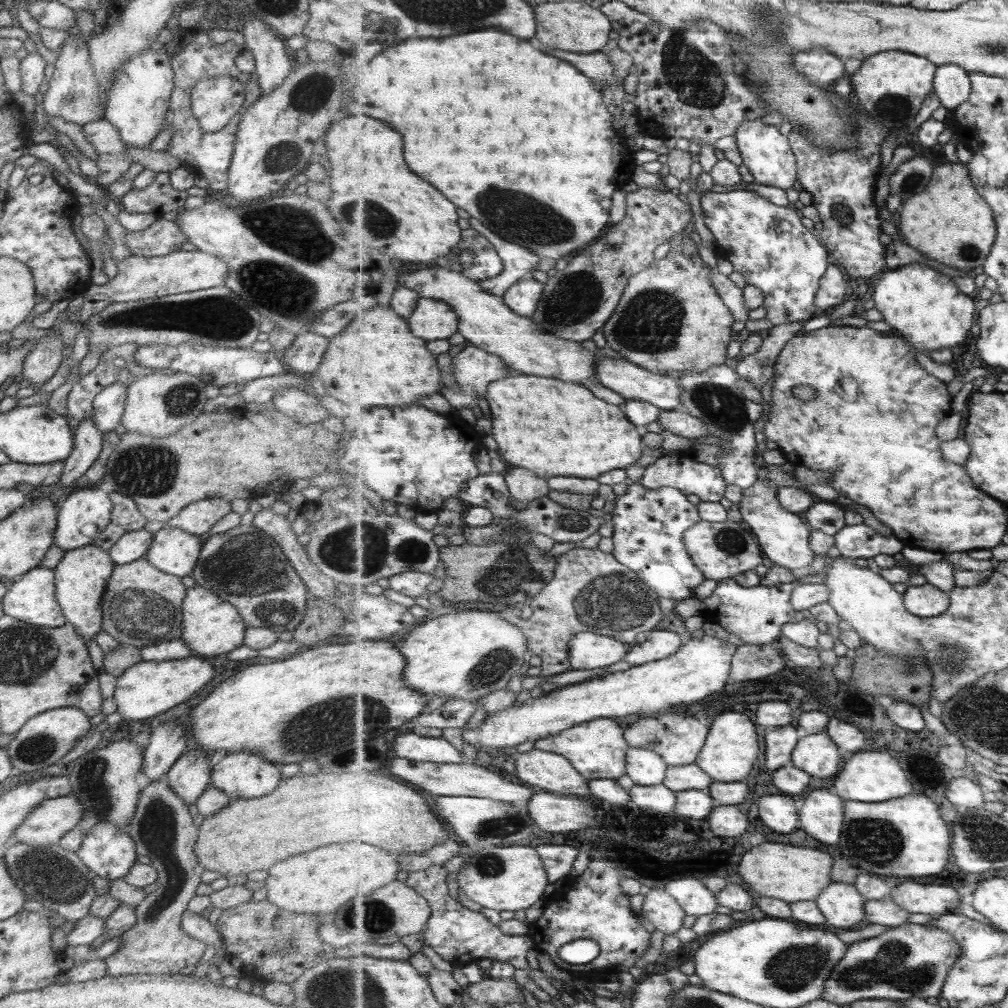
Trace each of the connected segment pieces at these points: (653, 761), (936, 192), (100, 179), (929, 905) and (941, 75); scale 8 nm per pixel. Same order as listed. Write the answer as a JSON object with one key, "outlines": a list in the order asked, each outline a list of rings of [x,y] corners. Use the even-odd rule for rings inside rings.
{"outlines":[[[[630,748],[627,752],[627,775],[634,784],[641,786],[663,785],[668,771],[668,764],[649,748]]],[[[960,162],[939,165],[927,190],[907,200],[901,216],[901,232],[913,248],[959,271],[984,267],[998,240],[994,212],[974,185],[967,165]]],[[[104,119],[82,124],[82,129],[85,139],[95,147],[95,164],[101,172],[92,181],[105,190],[107,184],[121,178],[129,168],[131,162],[124,156],[127,144],[122,142],[117,129]]],[[[903,882],[901,886],[895,886],[891,897],[903,910],[911,914],[929,914],[931,917],[950,912],[957,914],[957,906],[963,900],[951,886],[917,882]]],[[[946,64],[938,67],[934,91],[941,99],[942,106],[953,112],[966,103],[972,93],[971,73],[958,64]]]]}

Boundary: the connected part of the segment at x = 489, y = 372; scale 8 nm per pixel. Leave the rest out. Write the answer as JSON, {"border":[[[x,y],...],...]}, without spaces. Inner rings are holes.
{"border":[[[474,345],[466,346],[461,352],[452,357],[451,361],[451,371],[460,390],[445,387],[443,396],[454,410],[465,407],[470,408],[473,404],[477,404],[477,398],[486,394],[491,383],[510,374],[510,369],[506,368],[508,364],[501,356],[487,352],[485,349],[479,349]]]}

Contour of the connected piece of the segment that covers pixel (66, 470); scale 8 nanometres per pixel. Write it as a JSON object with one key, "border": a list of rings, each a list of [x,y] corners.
{"border":[[[91,417],[81,419],[72,435],[71,452],[62,460],[61,486],[71,487],[98,457],[102,447],[102,432]]]}

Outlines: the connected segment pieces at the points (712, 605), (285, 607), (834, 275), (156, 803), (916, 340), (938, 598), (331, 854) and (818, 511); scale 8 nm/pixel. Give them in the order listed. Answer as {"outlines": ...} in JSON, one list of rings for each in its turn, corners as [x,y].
{"outlines":[[[[825,557],[825,567],[822,571],[814,575],[809,575],[793,582],[781,583],[774,587],[761,584],[756,587],[747,588],[739,584],[735,578],[725,579],[717,582],[717,586],[711,595],[703,599],[703,616],[709,622],[721,624],[721,626],[731,634],[735,634],[745,645],[763,645],[776,643],[779,635],[782,634],[782,626],[793,623],[795,614],[791,595],[799,583],[821,584],[826,579],[831,557]]],[[[239,523],[223,533],[204,537],[191,576],[195,585],[210,590],[221,600],[232,604],[244,623],[252,627],[268,628],[276,633],[283,630],[292,631],[301,622],[306,611],[306,598],[309,594],[303,581],[289,560],[286,560],[286,556],[276,542],[252,523],[249,525]]],[[[831,264],[827,270],[826,276],[821,281],[820,289],[816,298],[816,304],[819,310],[825,310],[825,308],[831,308],[831,306],[837,306],[842,308],[843,302],[845,302],[845,296],[847,296],[847,283],[845,280],[844,270],[837,268]]],[[[165,779],[143,782],[139,791],[135,813],[131,822],[126,824],[123,832],[132,838],[136,854],[147,856],[151,860],[151,866],[156,870],[156,889],[149,892],[134,909],[135,922],[124,930],[119,937],[117,950],[103,959],[105,963],[105,975],[170,975],[178,973],[183,968],[197,964],[203,951],[205,943],[187,936],[180,927],[180,918],[187,910],[187,903],[195,896],[195,889],[200,883],[200,876],[204,868],[196,861],[193,847],[198,836],[198,828],[194,826],[188,812],[186,802],[168,785]]],[[[909,264],[882,274],[876,280],[872,298],[875,308],[885,316],[884,322],[907,336],[907,342],[921,352],[953,348],[965,342],[971,326],[977,322],[972,296],[964,293],[951,276],[927,264]]],[[[927,582],[924,585],[908,587],[904,600],[909,612],[923,618],[941,616],[952,605],[950,593]]],[[[327,844],[323,848],[315,848],[311,852],[301,852],[287,860],[277,862],[267,869],[264,888],[266,899],[277,908],[297,914],[319,914],[319,912],[335,912],[343,902],[357,896],[369,896],[385,884],[397,880],[399,872],[397,860],[389,856],[387,850],[375,848],[371,844]]],[[[817,501],[803,516],[813,529],[835,536],[846,525],[846,511],[836,502]]]]}

